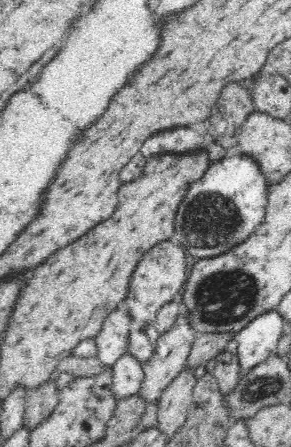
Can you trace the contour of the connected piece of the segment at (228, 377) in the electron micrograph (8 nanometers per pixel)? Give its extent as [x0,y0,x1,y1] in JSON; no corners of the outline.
[213,339,241,395]

